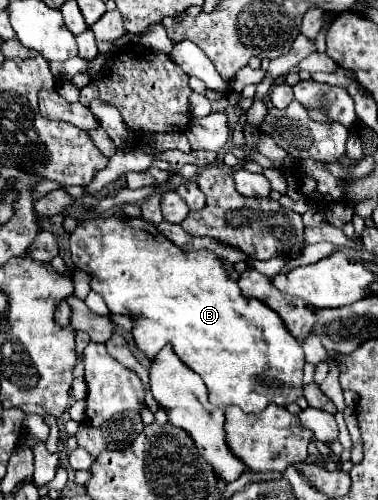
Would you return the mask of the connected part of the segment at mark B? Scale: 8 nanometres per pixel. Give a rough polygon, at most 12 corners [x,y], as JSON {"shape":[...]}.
{"shape":[[91,219],[71,259],[209,401],[303,397],[305,353],[213,253]]}

